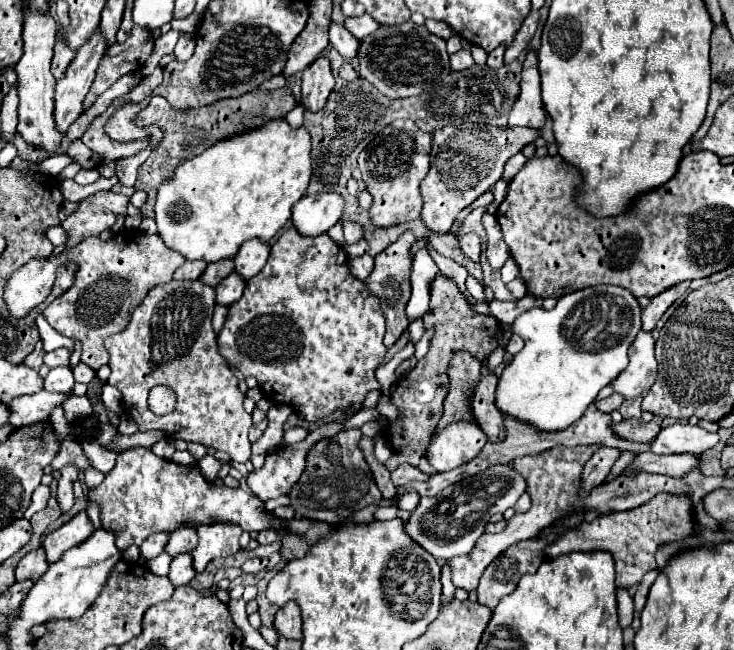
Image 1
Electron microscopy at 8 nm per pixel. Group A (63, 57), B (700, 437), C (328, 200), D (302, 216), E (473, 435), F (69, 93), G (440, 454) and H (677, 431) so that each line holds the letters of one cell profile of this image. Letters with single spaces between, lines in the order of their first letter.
A
B H
C D
E G
F

